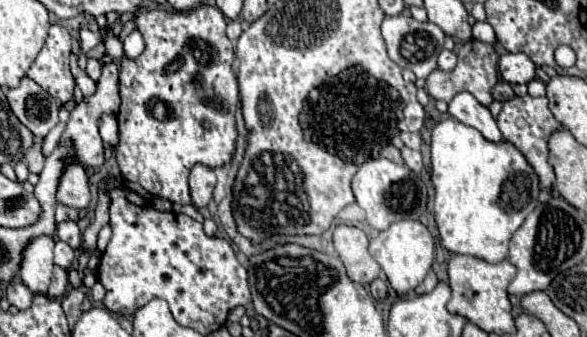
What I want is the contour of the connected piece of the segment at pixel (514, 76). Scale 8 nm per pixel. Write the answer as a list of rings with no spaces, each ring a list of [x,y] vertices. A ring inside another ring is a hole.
[[[504,54],[498,68],[508,84],[528,84],[536,78],[536,66],[526,54]]]

